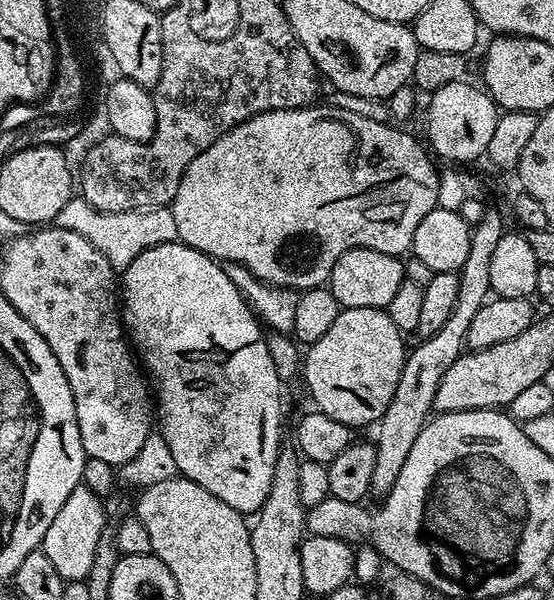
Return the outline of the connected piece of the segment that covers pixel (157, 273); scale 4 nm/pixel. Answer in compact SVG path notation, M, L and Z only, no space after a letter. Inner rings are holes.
M180 242L144 250L130 265L123 269L119 284L123 289L123 327L144 371L151 377L151 384L155 389L155 412L156 415L157 412L161 415L159 431L161 437L167 442L167 450L171 450L171 458L175 458L178 473L191 482L203 486L203 490L215 494L215 498L219 498L219 502L227 502L227 506L231 506L236 512L242 514L260 512L263 502L271 490L275 459L273 444L277 444L281 440L281 389L283 389L283 383L276 373L275 365L267 350L266 333L263 331L253 308L249 306L241 291L237 289L235 282L231 282L231 278L225 273L224 267L218 261L207 255L206 252L188 248L186 244Z

